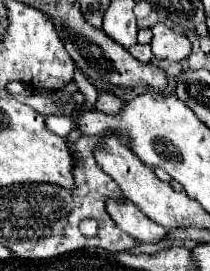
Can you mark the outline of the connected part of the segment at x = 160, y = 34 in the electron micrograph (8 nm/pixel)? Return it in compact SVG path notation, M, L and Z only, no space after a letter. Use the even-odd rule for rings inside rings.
M156 24L152 28L152 42L150 48L154 52L154 58L168 60L168 62L180 62L190 56L190 40L182 34L176 34L174 30L166 28L164 24Z

